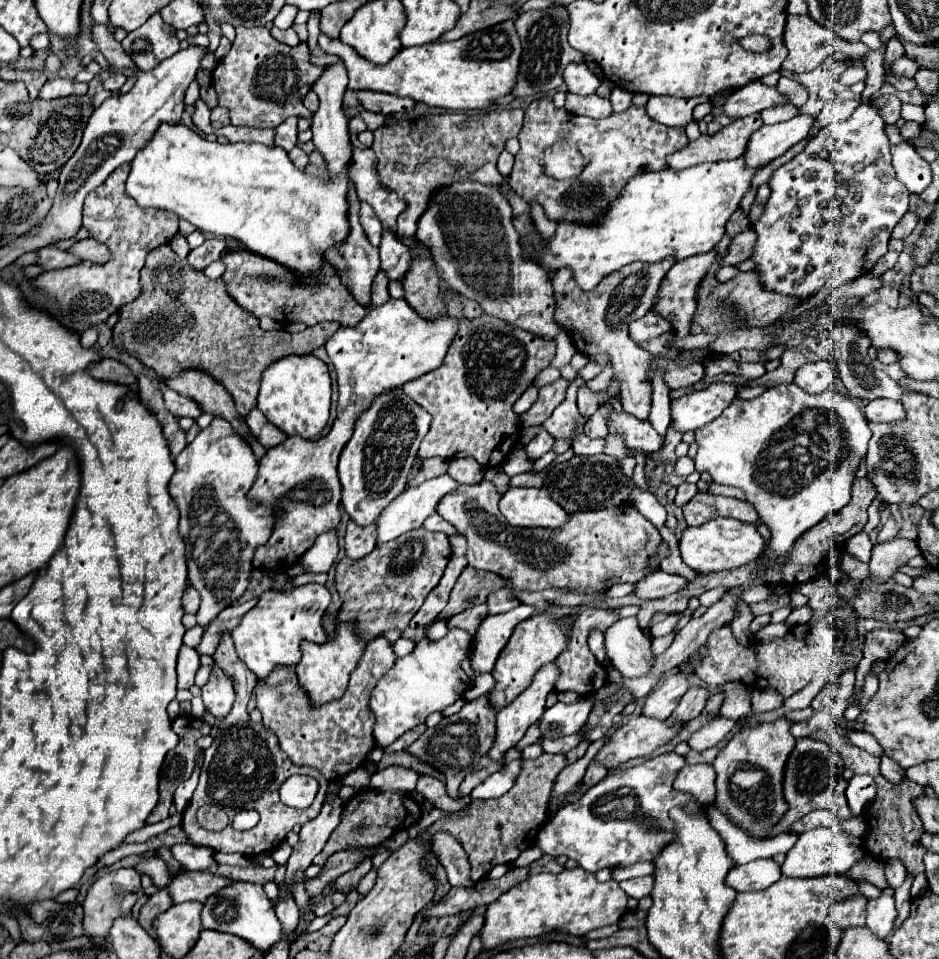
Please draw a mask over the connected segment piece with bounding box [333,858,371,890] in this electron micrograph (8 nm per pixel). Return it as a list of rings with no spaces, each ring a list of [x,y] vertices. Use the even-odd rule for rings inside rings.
[[[365,858],[363,862],[359,862],[359,866],[355,870],[349,870],[347,874],[341,874],[335,882],[333,888],[337,890],[355,890],[357,884],[361,882],[361,878],[371,870],[371,858]]]

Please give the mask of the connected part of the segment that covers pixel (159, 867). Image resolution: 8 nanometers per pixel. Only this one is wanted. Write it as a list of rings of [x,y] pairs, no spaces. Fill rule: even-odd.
[[[147,858],[147,860],[139,862],[139,864],[135,866],[135,870],[149,874],[149,876],[153,878],[153,884],[155,884],[155,886],[161,886],[161,888],[167,886],[169,880],[175,876],[161,858]]]

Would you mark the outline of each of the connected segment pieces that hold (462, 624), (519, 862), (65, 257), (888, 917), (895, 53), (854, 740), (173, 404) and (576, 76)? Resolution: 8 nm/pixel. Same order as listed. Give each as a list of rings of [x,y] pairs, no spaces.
[[[477,604],[477,606],[473,606],[473,608],[467,608],[467,610],[459,612],[459,614],[455,614],[455,616],[449,620],[449,628],[457,626],[457,628],[467,630],[469,634],[475,634],[477,628],[479,628],[479,624],[481,624],[481,620],[483,620],[485,616],[487,616],[487,604]]]
[[[533,846],[533,848],[527,848],[517,860],[515,860],[515,866],[529,866],[531,862],[539,860],[543,856],[543,852],[539,850],[539,846]]]
[[[43,248],[37,252],[37,266],[41,266],[43,270],[57,270],[57,268],[67,268],[77,264],[79,258],[71,256],[65,250],[57,250],[57,248]]]
[[[879,896],[867,902],[867,928],[885,940],[893,932],[893,922],[897,918],[897,908],[893,896]]]
[[[893,36],[889,42],[887,42],[887,52],[884,55],[884,65],[885,70],[889,70],[891,64],[898,59],[905,55],[905,50],[903,44],[899,42],[899,38],[897,36]]]
[[[843,727],[843,731],[852,744],[857,744],[859,748],[867,750],[867,752],[871,752],[871,754],[875,754],[875,756],[881,756],[881,754],[883,754],[879,742],[877,742],[871,734],[862,731],[856,732],[848,730],[846,727]]]
[[[161,382],[159,386],[161,386],[163,400],[165,400],[165,408],[167,408],[173,416],[191,416],[191,418],[199,418],[201,410],[199,410],[199,406],[197,406],[193,400],[185,398],[185,396],[181,396],[181,394],[177,394],[177,392],[171,392],[169,386],[163,384],[163,382]]]
[[[569,64],[565,68],[563,78],[565,78],[565,84],[569,86],[569,92],[579,94],[579,96],[595,94],[595,90],[601,84],[599,78],[595,74],[591,74],[585,64]]]

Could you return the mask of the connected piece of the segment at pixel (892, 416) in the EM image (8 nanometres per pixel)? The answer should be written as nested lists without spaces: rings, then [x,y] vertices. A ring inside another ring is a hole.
[[[877,398],[871,400],[865,408],[865,416],[871,422],[887,422],[887,424],[895,424],[901,422],[905,416],[903,404],[895,402],[895,400],[887,400],[887,398]]]

